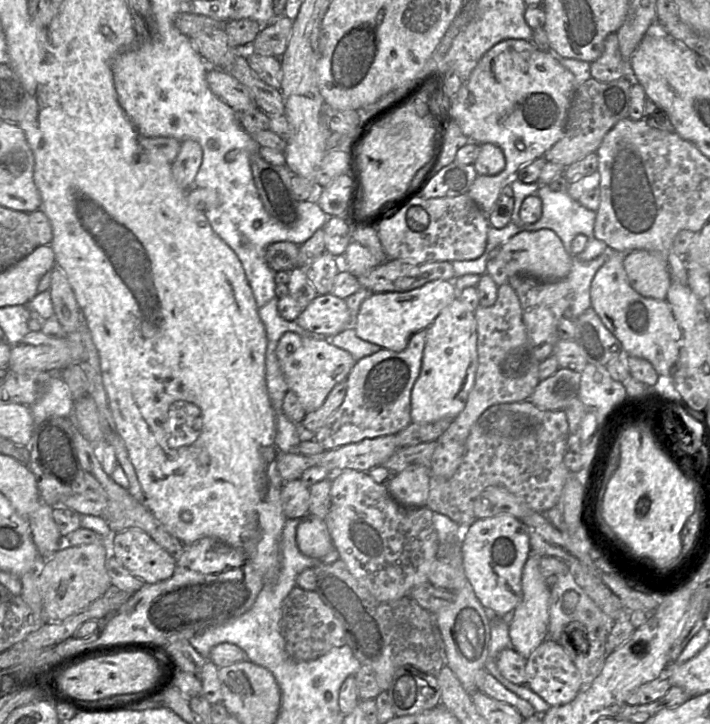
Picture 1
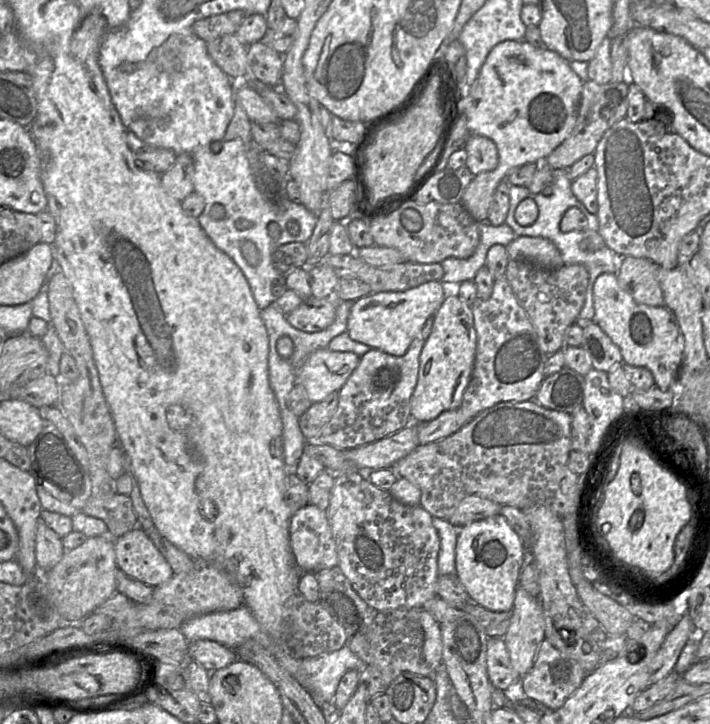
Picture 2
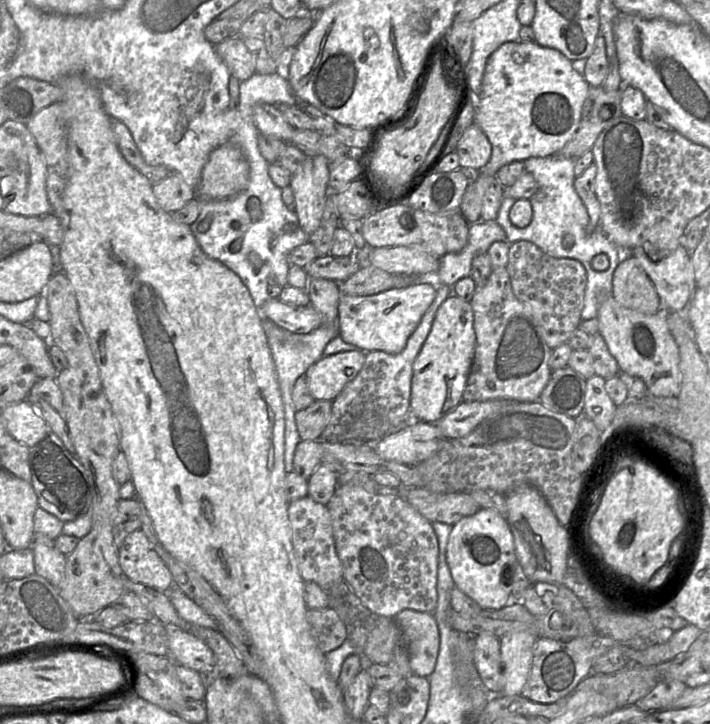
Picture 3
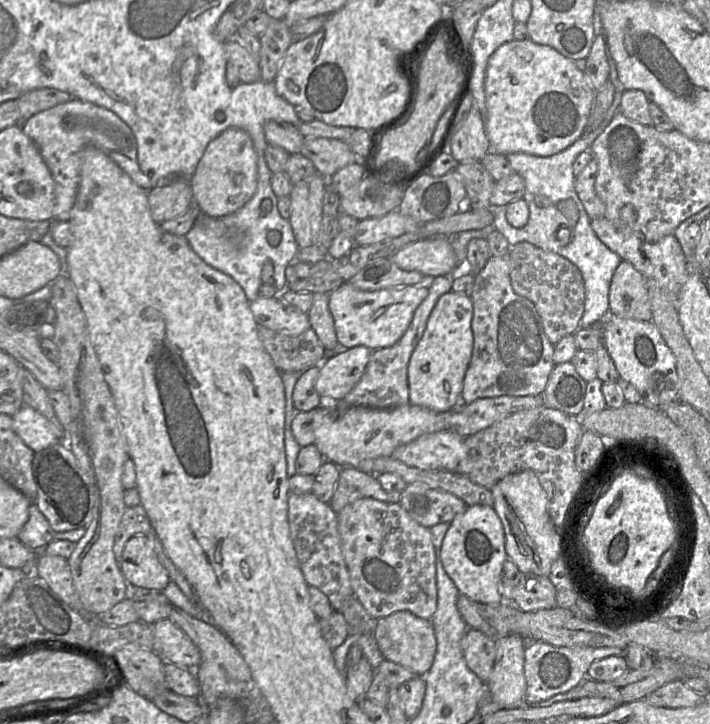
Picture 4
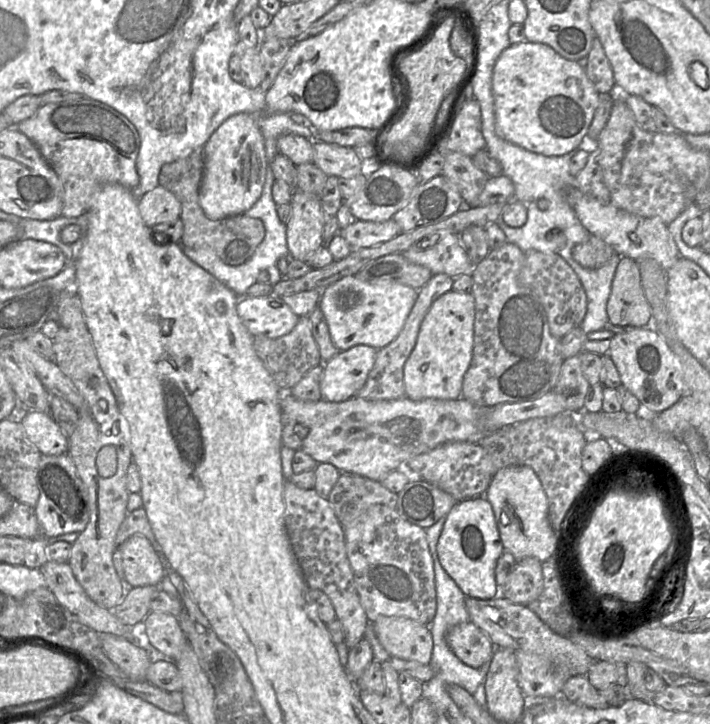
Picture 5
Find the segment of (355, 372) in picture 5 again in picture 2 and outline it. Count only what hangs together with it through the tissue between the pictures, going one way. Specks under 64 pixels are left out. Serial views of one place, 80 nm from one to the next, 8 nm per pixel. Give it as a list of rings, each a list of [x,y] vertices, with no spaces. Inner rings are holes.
[[[318,349],[298,370],[296,384],[304,386],[312,404],[321,402],[331,393],[340,391],[357,368],[360,359],[352,352]]]

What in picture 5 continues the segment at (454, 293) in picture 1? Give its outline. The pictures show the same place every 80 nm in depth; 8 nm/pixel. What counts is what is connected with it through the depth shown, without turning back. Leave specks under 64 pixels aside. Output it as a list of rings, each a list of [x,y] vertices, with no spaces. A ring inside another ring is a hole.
[[[347,276],[322,291],[318,306],[328,324],[331,340],[339,351],[357,345],[368,345],[376,350],[386,347],[399,335],[418,297],[418,290],[400,283],[370,283],[357,276]]]

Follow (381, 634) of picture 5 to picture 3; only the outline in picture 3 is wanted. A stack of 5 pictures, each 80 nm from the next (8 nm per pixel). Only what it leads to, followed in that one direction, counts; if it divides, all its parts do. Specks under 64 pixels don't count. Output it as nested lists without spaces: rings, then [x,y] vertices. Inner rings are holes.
[[[403,610],[393,617],[400,627],[413,675],[428,677],[434,671],[440,636],[433,613]]]

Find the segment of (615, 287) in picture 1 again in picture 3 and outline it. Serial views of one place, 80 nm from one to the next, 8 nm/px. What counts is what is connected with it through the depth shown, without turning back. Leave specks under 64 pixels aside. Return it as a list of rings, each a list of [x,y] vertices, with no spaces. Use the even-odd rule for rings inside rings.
[[[610,295],[599,306],[597,320],[599,333],[602,335],[610,354],[615,358],[620,372],[643,380],[647,392],[653,397],[678,397],[680,392],[680,371],[678,347],[669,331],[666,312],[661,310],[654,315],[645,315],[621,306]]]

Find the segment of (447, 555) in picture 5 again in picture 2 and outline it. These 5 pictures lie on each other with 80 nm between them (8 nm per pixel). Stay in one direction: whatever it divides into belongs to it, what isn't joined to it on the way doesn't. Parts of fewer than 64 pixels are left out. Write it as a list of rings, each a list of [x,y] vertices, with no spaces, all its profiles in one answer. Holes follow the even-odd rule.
[[[497,514],[463,527],[456,543],[456,575],[477,604],[493,612],[511,611],[524,554],[520,536]]]

